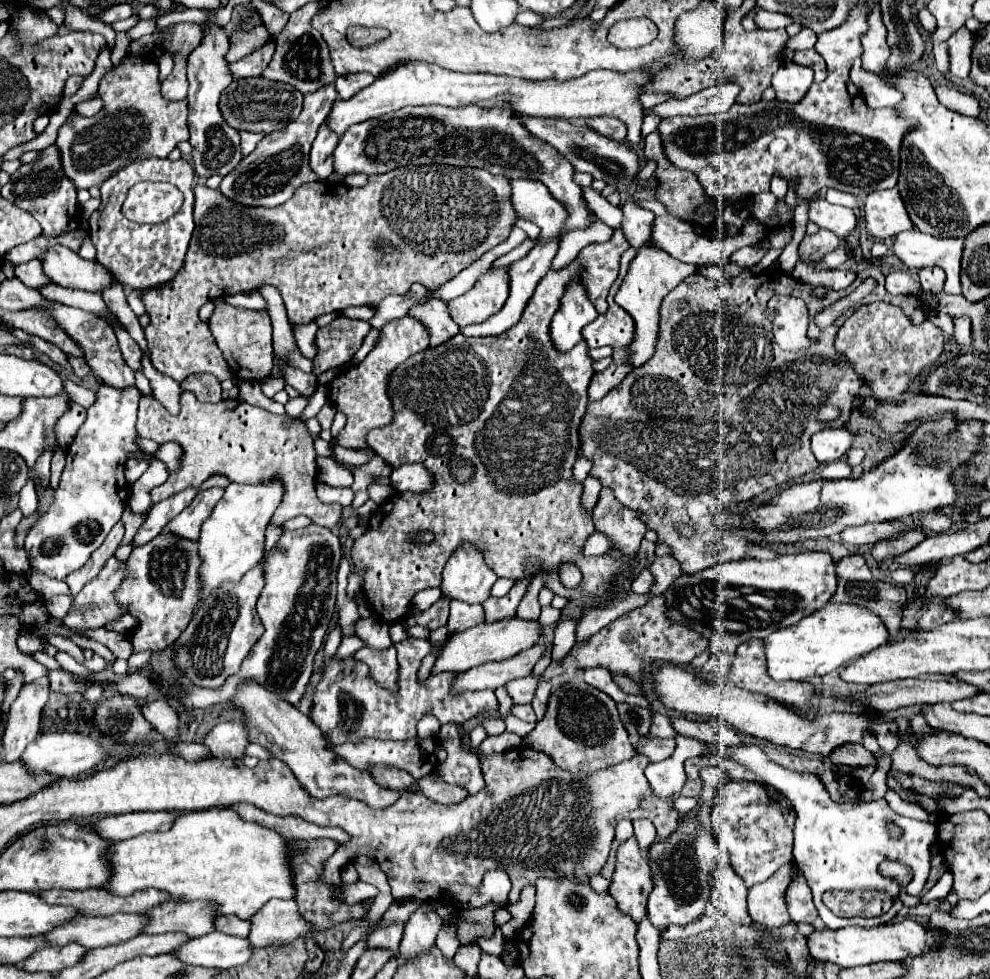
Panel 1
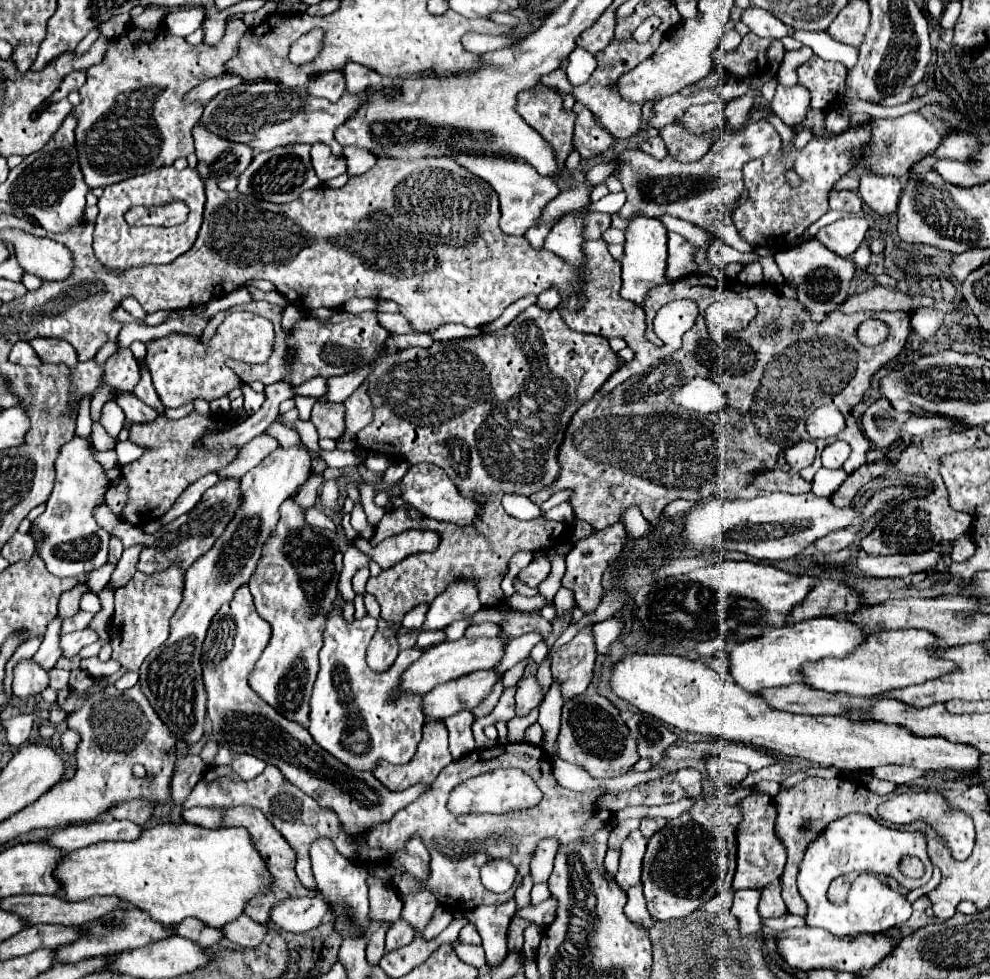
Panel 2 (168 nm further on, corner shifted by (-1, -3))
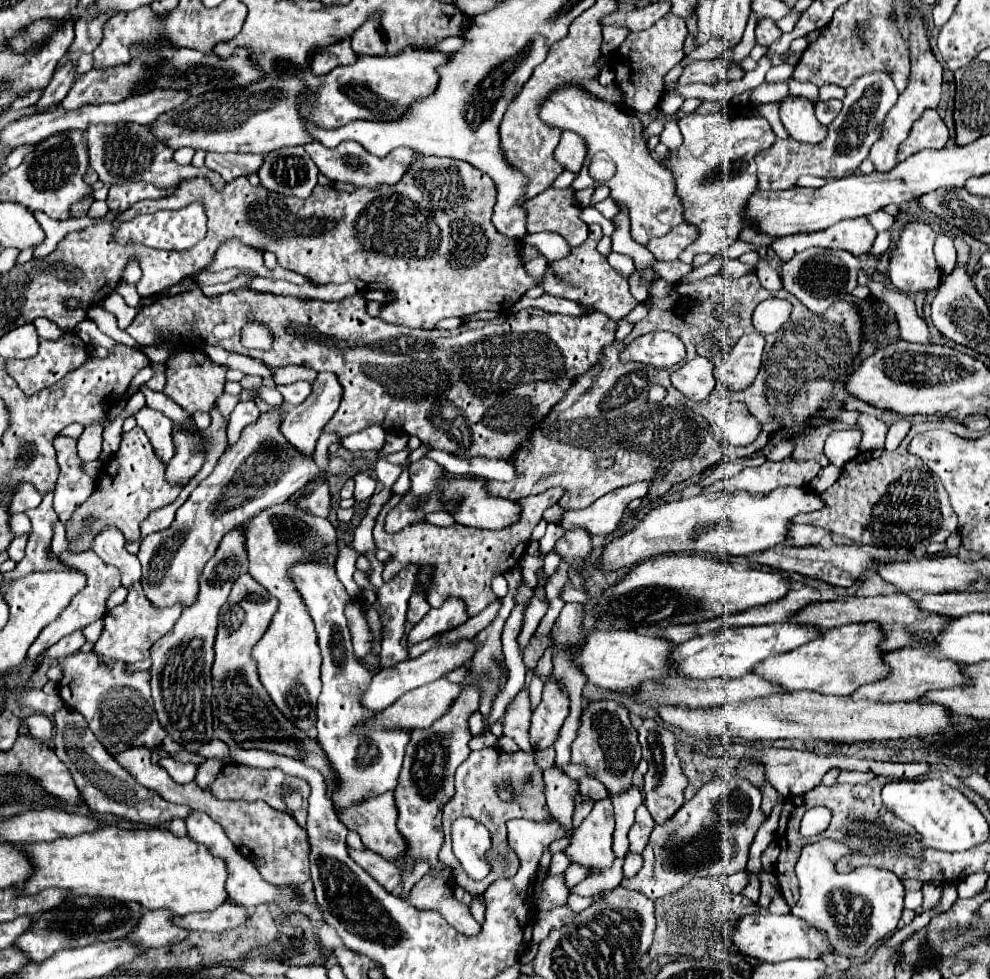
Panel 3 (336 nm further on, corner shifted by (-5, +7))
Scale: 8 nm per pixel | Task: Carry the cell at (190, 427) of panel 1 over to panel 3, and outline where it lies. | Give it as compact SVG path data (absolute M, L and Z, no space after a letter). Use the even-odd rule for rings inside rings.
M133 427L129 433L123 433L123 447L115 453L109 465L103 467L99 475L99 491L95 491L79 509L75 509L71 517L71 527L67 527L67 539L71 551L87 551L93 537L83 537L73 541L73 537L79 537L83 531L95 533L103 525L115 525L123 531L125 539L139 539L139 523L147 513L161 509L165 505L171 505L175 497L181 493L183 485L171 485L165 477L167 465L157 457L153 445L149 445L149 437L141 427ZM93 515L95 521L89 529L83 529L83 519Z

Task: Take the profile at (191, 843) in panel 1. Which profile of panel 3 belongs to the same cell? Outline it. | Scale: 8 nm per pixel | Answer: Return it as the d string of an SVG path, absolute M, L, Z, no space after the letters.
M109 825L95 833L27 845L25 849L35 863L35 873L25 883L25 893L31 895L59 887L73 891L75 897L115 897L137 901L149 911L171 909L179 915L213 911L229 897L225 889L227 863L189 835L177 837L161 827L121 829Z

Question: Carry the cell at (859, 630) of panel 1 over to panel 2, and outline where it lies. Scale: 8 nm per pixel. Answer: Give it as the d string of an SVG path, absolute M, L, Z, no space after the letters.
M839 617L807 619L801 623L779 627L775 631L767 631L745 643L737 643L731 649L731 653L727 653L729 673L733 683L751 693L791 683L803 683L801 663L819 661L823 657L847 657L857 645L863 643L863 639L865 633L845 619Z

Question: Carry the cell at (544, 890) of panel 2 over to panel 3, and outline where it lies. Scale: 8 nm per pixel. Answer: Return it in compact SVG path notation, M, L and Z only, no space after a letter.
M555 853L553 859L551 859L551 867L549 867L549 875L557 875L557 873L563 873L567 867L571 865L571 861L567 859L565 853Z

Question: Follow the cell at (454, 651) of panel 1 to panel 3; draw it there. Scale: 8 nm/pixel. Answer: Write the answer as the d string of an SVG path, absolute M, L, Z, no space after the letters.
M459 639L453 645L447 645L447 643L435 645L433 649L429 649L427 653L423 653L417 659L407 659L407 661L401 661L401 663L397 663L393 667L381 669L373 677L373 681L369 685L369 691L363 695L363 705L369 707L369 709L375 709L375 711L383 711L383 709L391 707L407 691L423 687L423 685L427 685L431 681L437 681L437 679L445 677L447 673L455 671L457 667L465 665L467 661L471 661L471 657L475 655L475 651L477 651L477 643L473 639Z

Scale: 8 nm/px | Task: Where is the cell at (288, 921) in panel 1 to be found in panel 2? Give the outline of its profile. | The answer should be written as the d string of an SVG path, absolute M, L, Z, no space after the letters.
M239 915L231 923L227 923L227 927L223 927L221 931L223 931L223 937L229 939L231 943L235 943L235 945L257 947L263 941L263 937L265 937L267 927L255 923L247 915Z

